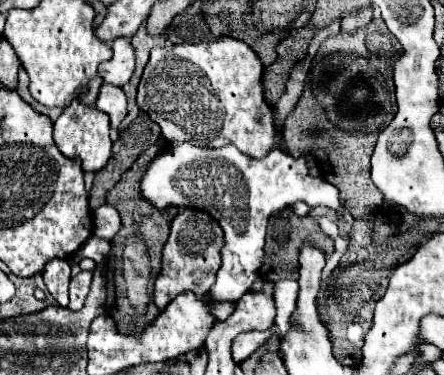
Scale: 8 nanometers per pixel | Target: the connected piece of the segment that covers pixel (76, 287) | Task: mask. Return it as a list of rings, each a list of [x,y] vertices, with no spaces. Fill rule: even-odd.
[[[81,271],[75,277],[71,277],[71,283],[69,283],[69,299],[71,299],[69,309],[73,309],[73,311],[81,309],[85,297],[89,293],[91,281],[93,281],[93,271]]]

